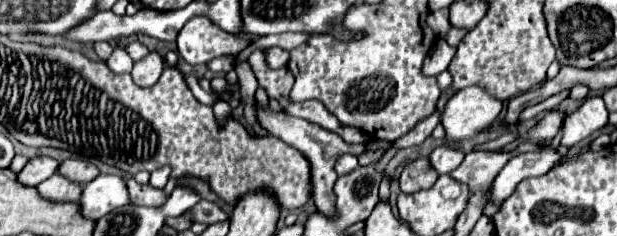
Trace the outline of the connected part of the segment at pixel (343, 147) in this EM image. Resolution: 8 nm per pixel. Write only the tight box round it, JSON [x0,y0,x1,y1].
[257,106,369,216]

